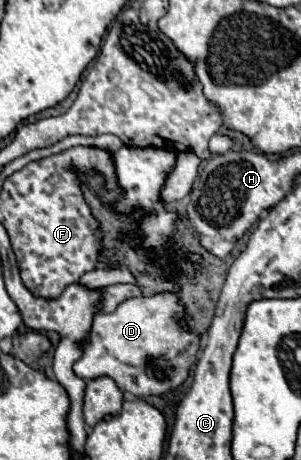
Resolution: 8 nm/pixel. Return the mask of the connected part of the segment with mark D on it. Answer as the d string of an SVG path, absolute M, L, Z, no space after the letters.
M165 291L149 297L131 297L117 305L113 313L97 313L89 343L73 369L85 381L107 375L115 379L121 391L129 391L135 397L163 395L187 381L199 349L201 335L189 327L179 293Z

